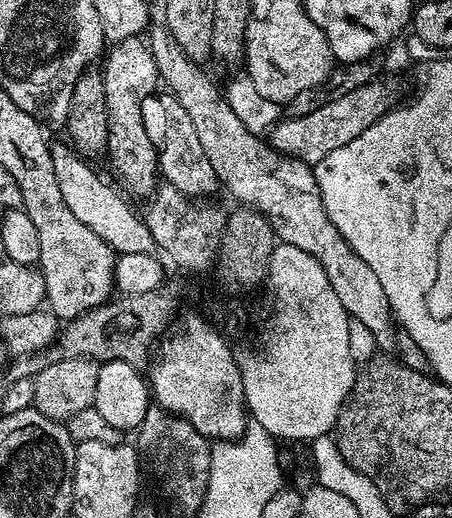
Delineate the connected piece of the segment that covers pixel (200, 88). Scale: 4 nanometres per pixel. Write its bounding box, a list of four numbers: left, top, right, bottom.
[147,29,399,352]

